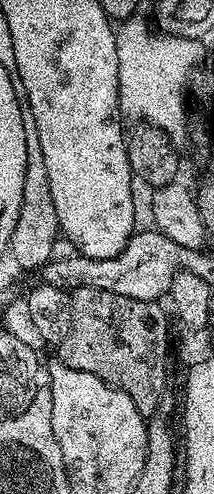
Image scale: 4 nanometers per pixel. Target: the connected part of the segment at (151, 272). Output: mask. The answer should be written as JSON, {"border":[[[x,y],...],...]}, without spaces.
{"border":[[[135,231],[118,256],[114,256],[111,260],[97,261],[96,268],[106,272],[102,276],[101,283],[110,291],[124,294],[124,298],[151,302],[162,298],[158,296],[165,297],[171,291],[173,278],[180,271],[180,249],[176,246],[176,242],[172,242],[172,238],[168,238],[163,232],[149,231]]]}

